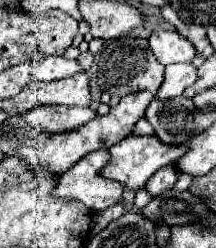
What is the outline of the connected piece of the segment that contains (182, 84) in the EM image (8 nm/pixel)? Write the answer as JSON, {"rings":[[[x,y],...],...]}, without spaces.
{"rings":[[[171,64],[165,68],[165,80],[157,90],[157,100],[171,100],[181,96],[197,80],[197,68],[193,64]]]}

